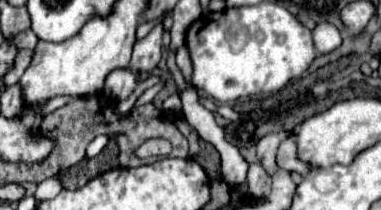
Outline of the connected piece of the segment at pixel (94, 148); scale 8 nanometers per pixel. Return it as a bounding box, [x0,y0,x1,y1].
[86,135,110,158]

